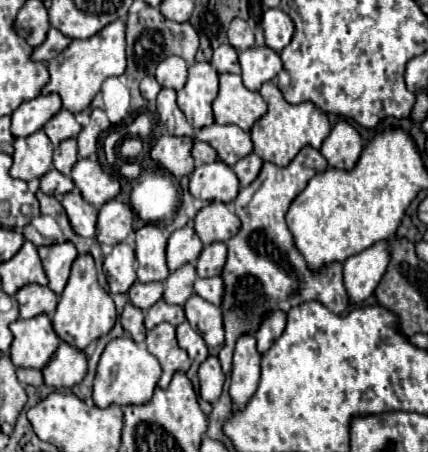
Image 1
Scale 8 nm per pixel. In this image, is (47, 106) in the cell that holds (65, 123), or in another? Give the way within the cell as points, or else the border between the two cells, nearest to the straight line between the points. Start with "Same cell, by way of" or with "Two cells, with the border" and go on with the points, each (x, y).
Two cells, with the border (43, 130), (44, 125), (54, 115), (56, 115), (56, 113), (58, 113), (60, 109), (63, 108)

